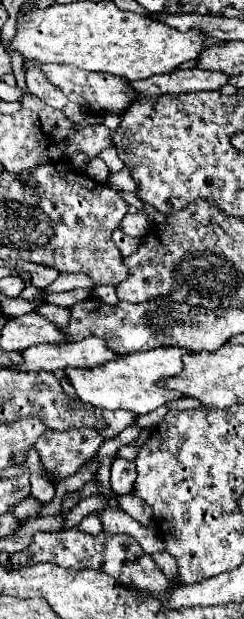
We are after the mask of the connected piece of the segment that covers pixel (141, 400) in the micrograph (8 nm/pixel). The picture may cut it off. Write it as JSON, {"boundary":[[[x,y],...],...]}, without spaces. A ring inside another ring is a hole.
{"boundary":[[[163,347],[163,349],[151,349],[151,351],[123,355],[113,361],[107,361],[103,365],[95,365],[91,369],[67,367],[63,373],[83,403],[89,403],[89,405],[101,407],[101,409],[125,409],[125,411],[131,411],[137,415],[145,415],[149,411],[155,411],[161,405],[165,405],[167,401],[179,399],[179,395],[175,391],[159,387],[157,381],[163,377],[171,377],[173,373],[177,373],[183,367],[183,363],[181,363],[183,353],[189,353],[189,351]]]}

